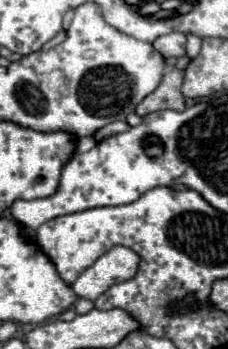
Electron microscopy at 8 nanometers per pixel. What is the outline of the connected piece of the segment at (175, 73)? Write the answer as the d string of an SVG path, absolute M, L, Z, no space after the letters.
M174 68L170 70L160 86L148 94L138 106L136 106L136 114L138 116L148 116L152 112L158 112L158 110L184 110L184 96L182 96L182 80L184 80L184 72Z

